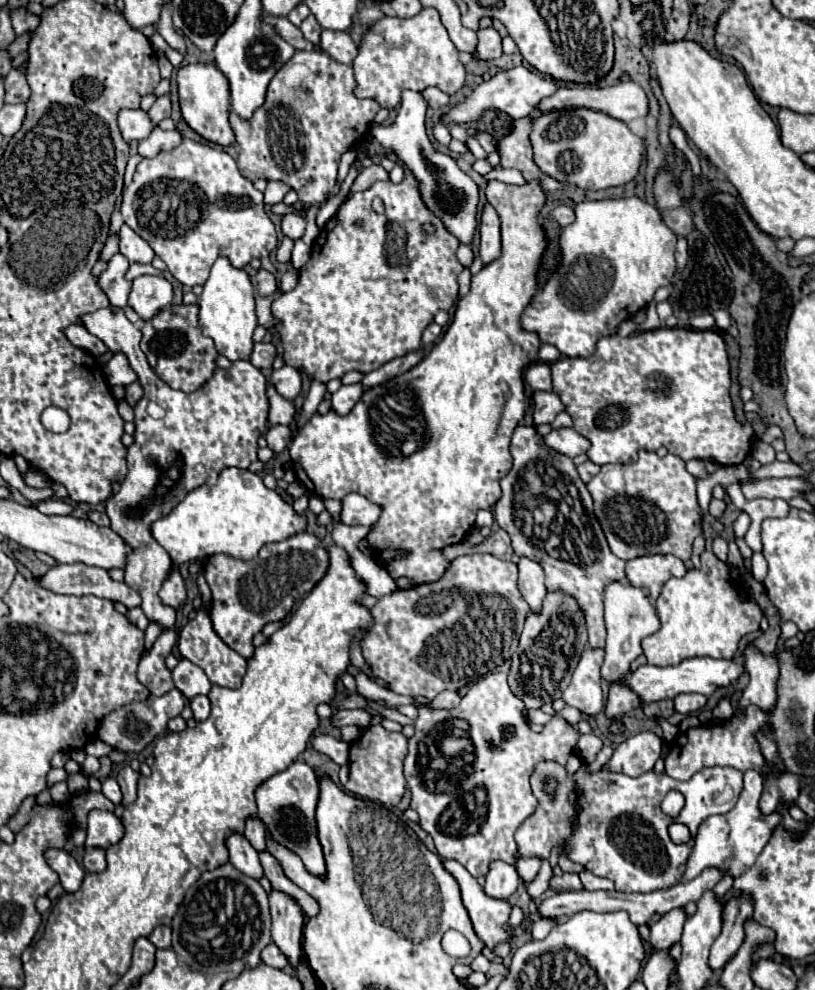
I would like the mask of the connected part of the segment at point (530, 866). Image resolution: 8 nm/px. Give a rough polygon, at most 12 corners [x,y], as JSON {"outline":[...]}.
{"outline":[[519,859],[515,869],[523,881],[533,881],[539,859]]}

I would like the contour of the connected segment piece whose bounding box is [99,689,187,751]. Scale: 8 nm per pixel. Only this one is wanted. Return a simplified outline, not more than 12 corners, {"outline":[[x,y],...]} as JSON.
{"outline":[[179,689],[103,717],[99,739],[141,751],[187,701]]}

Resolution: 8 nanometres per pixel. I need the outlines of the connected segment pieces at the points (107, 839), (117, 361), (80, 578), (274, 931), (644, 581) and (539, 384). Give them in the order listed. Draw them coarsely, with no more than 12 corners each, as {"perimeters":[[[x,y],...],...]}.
{"perimeters":[[[91,811],[85,847],[109,849],[125,835],[111,811]],[[113,355],[105,367],[111,387],[137,381],[125,355]],[[85,563],[55,565],[39,583],[63,595],[141,605],[137,591]],[[271,891],[271,937],[289,965],[303,959],[303,913]],[[645,555],[627,561],[629,585],[655,601],[669,577],[687,567],[673,555]],[[537,361],[525,371],[533,391],[551,391],[551,369]]]}

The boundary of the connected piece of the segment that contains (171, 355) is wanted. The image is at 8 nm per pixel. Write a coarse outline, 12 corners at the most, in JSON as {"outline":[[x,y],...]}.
{"outline":[[197,305],[145,321],[143,353],[173,387],[211,379],[215,345]]}

